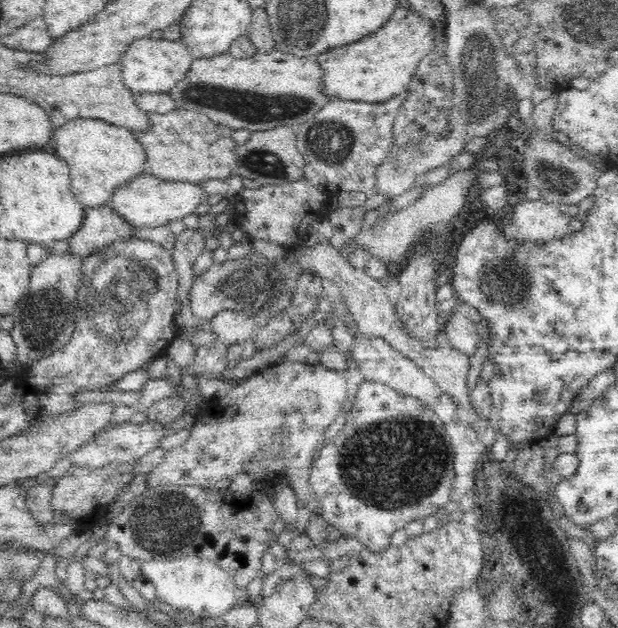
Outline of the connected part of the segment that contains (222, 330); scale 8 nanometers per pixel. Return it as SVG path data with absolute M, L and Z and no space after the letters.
M227 310L218 313L211 321L214 338L225 345L243 344L256 333L256 320L251 316Z

